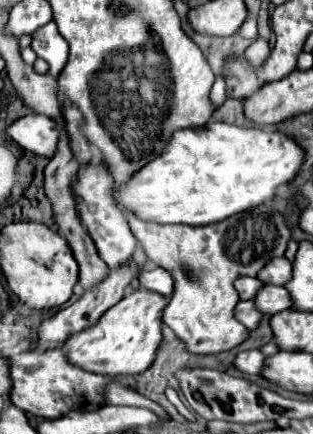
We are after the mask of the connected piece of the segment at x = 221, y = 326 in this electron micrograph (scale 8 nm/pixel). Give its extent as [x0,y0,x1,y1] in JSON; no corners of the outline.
[128,206,290,354]

